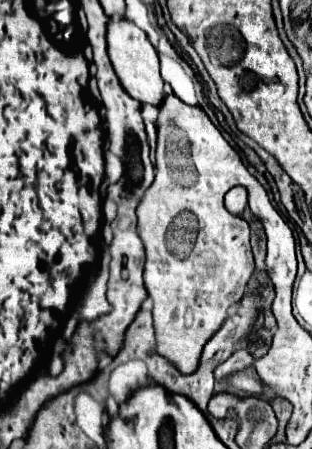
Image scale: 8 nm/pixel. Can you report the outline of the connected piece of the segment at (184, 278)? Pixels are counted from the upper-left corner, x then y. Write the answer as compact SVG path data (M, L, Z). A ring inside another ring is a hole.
M168 95L160 105L156 179L146 189L136 213L138 235L146 247L144 283L154 301L156 351L168 363L176 365L180 373L194 373L198 369L202 347L226 321L228 307L240 303L246 295L248 279L254 273L254 259L248 243L250 225L224 207L224 195L234 185L240 185L240 179L246 179L246 167L240 155L228 145L206 113L182 103L176 95ZM176 129L186 135L188 153L196 171L190 185L180 185L174 179L178 177L176 173L168 175L168 147L178 147L176 141L172 141L178 137ZM182 211L190 211L198 221L196 243L190 257L184 261L176 259L166 249L166 231Z

